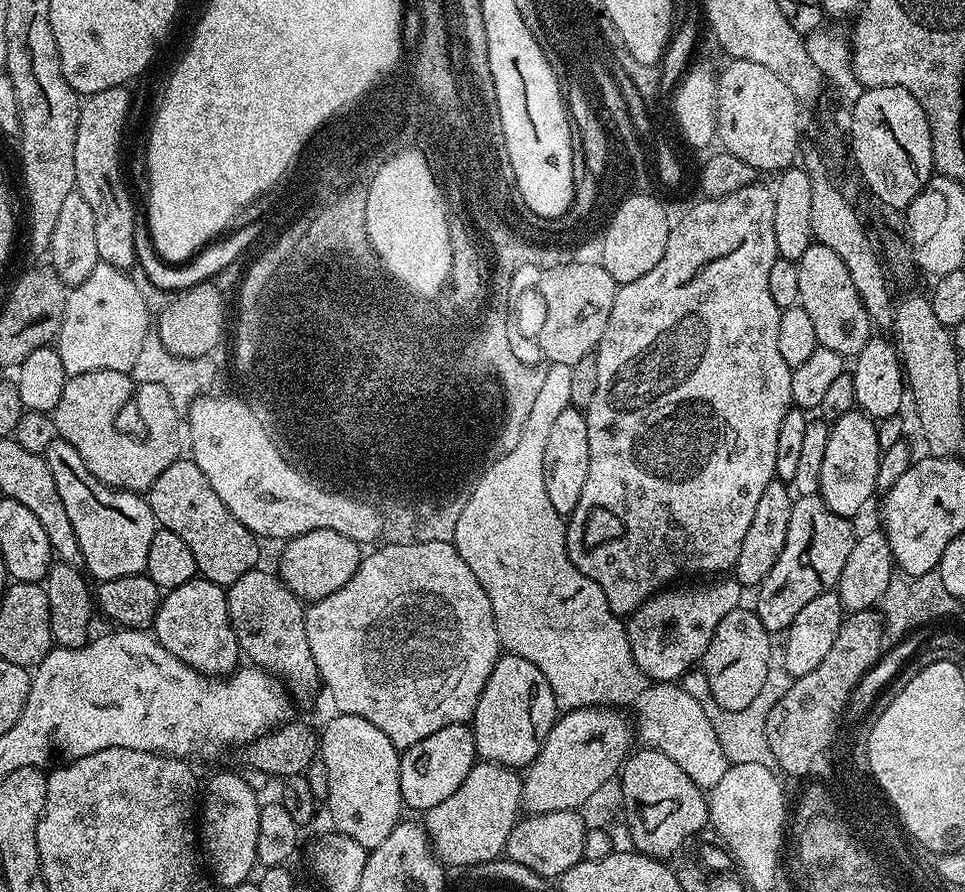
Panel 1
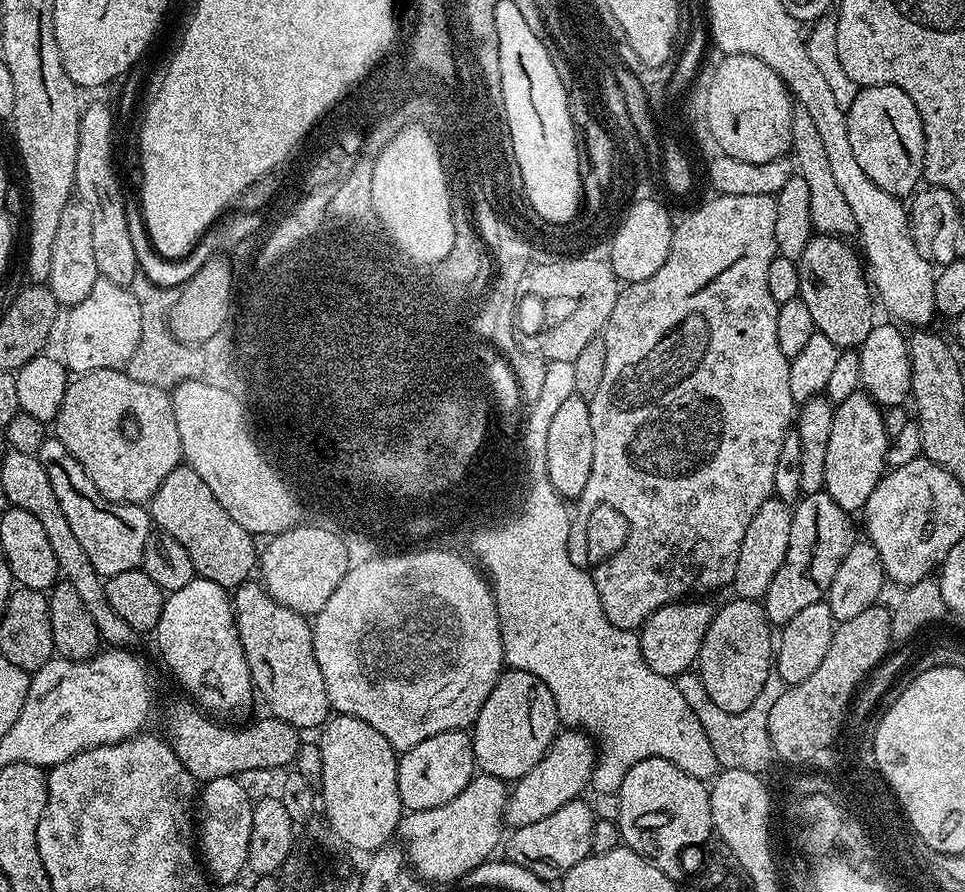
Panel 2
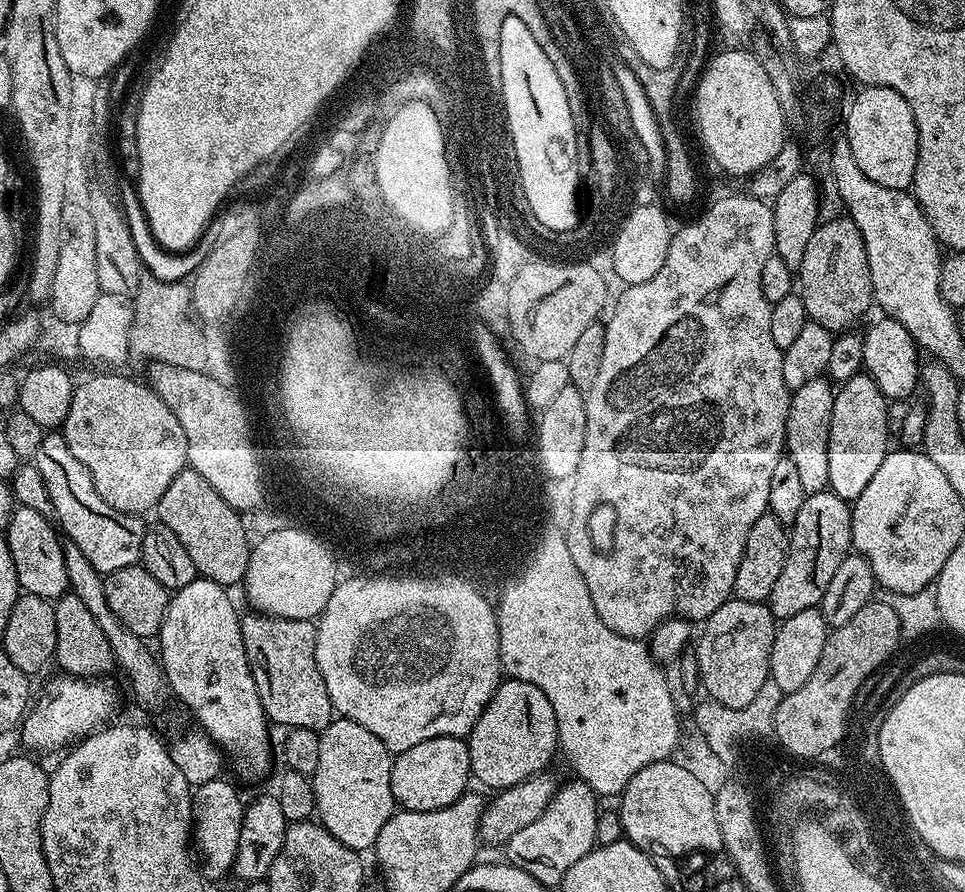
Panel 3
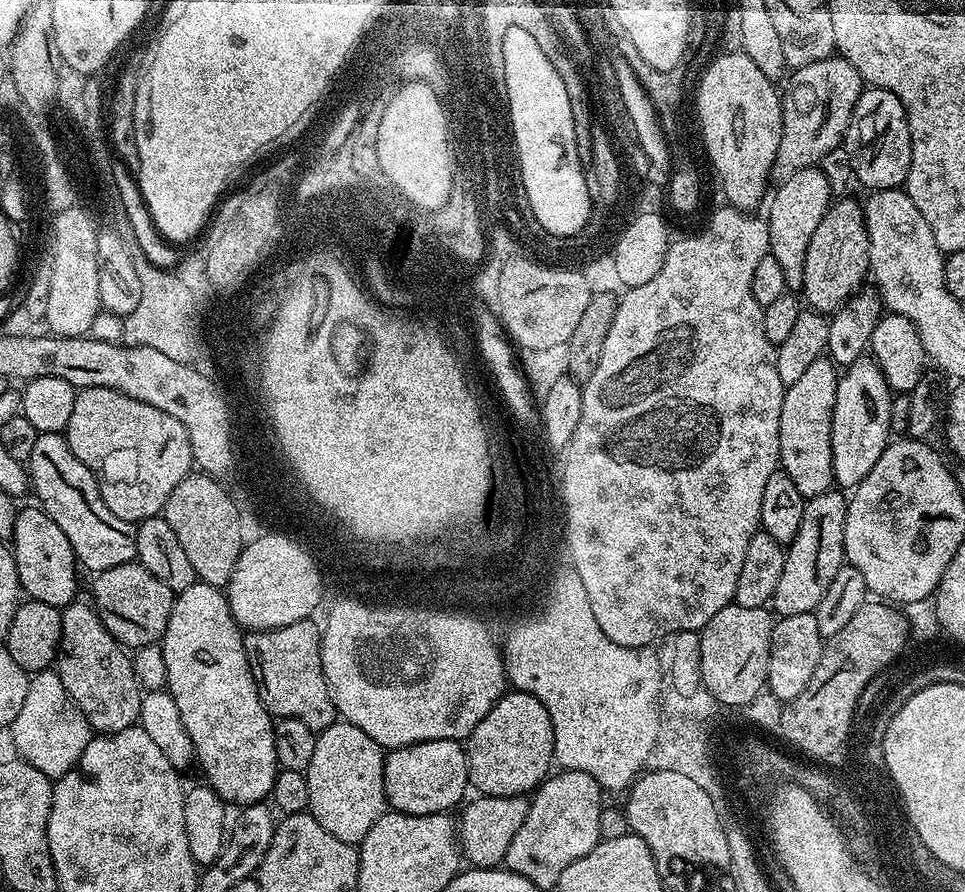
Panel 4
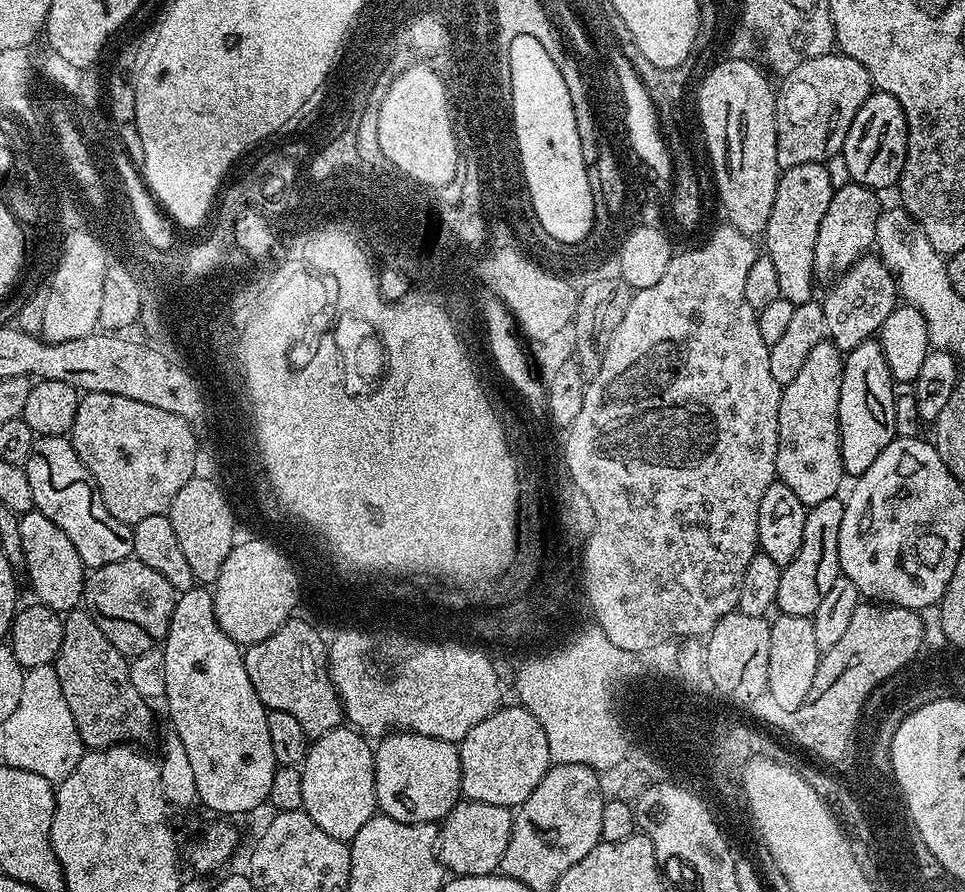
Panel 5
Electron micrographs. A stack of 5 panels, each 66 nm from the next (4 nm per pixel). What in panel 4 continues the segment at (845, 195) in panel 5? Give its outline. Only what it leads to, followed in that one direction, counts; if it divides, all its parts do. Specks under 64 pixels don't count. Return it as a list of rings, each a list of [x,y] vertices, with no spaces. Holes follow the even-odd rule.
[[[833,199],[818,222],[818,230],[814,230],[814,238],[810,238],[810,246],[806,246],[802,296],[807,307],[825,314],[837,312],[854,293],[861,291],[863,284],[860,283],[866,280],[869,272],[863,203],[859,199]]]

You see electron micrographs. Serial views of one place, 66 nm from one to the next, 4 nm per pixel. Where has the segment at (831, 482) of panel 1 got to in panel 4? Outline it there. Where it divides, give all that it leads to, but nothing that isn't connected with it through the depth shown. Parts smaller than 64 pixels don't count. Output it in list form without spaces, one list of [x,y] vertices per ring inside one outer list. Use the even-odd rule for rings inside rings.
[[[865,354],[861,360],[843,369],[838,394],[834,398],[832,419],[832,478],[841,489],[855,490],[862,478],[874,470],[874,462],[882,458],[884,449],[890,443],[893,395],[882,370],[871,355]]]

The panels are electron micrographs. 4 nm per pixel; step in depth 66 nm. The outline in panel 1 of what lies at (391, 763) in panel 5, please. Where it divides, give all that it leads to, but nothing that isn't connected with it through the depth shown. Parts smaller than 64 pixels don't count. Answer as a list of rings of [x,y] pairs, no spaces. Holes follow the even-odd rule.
[[[455,724],[434,730],[430,738],[422,738],[422,742],[403,749],[400,758],[400,789],[404,804],[417,808],[417,813],[423,814],[446,802],[446,798],[450,798],[450,794],[462,786],[466,774],[470,774],[477,760],[474,734],[468,724]]]

